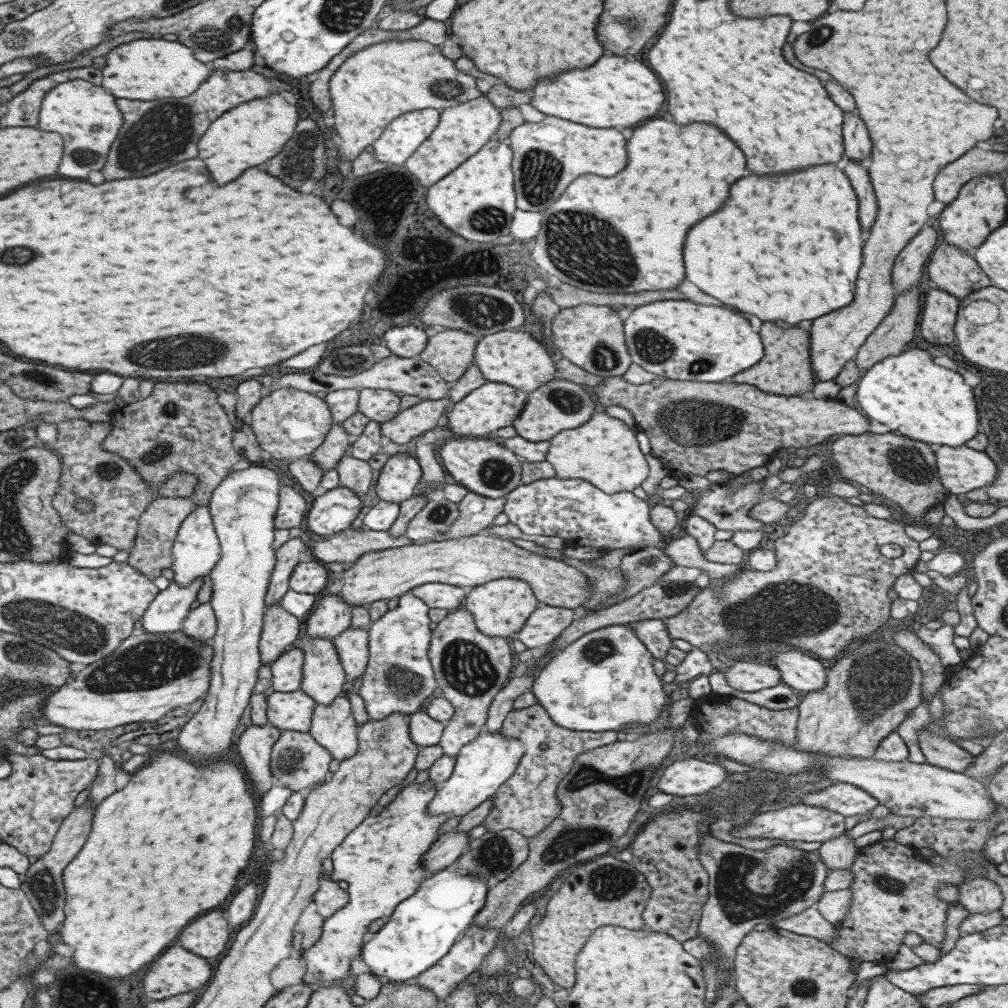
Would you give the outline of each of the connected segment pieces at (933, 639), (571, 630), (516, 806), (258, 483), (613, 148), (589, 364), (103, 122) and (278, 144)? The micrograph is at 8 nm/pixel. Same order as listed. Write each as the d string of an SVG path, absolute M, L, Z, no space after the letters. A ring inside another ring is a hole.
M942 624L937 630L926 630L923 627L919 628L915 633L924 644L934 650L934 654L938 655L940 664L944 667L957 666L961 662L958 650L952 642L953 628L953 626Z
M673 566L665 574L661 574L655 584L643 588L631 598L625 598L613 606L593 611L579 620L573 620L571 625L561 632L558 638L545 647L548 652L558 653L561 649L566 648L569 644L574 643L577 638L592 632L593 630L607 627L610 625L626 625L631 622L640 622L641 620L661 620L663 618L680 614L680 611L687 608L687 605L693 600L693 596L706 588L709 584L709 576L705 570L699 568L689 568L689 566Z
M539 704L519 710L511 709L505 715L500 730L505 738L517 738L522 744L523 753L513 774L492 794L491 809L481 821L481 826L487 828L487 833L511 828L525 838L537 835L557 816L561 803L555 797L555 788L569 772L577 756L617 741L613 730L579 732L561 728Z
M245 463L233 468L212 490L208 500L208 510L219 543L221 558L211 568L208 576L211 583L209 610L216 620L216 632L210 643L212 658L209 661L209 683L203 703L178 734L176 744L188 762L207 764L207 762L225 759L231 752L233 732L239 724L239 718L248 705L249 698L257 680L260 657L258 641L262 630L262 617L265 608L265 591L269 575L275 564L273 541L273 517L278 505L279 480L273 470L254 463Z
M545 116L541 122L524 122L508 135L516 209L541 212L553 204L565 186L585 174L613 176L625 166L625 140L613 128L583 128L569 120Z
M581 304L559 309L551 320L551 342L561 356L586 370L594 379L621 376L631 363L625 348L623 321L609 305Z
M75 79L57 84L45 93L41 100L41 112L37 116L39 130L57 132L63 138L63 158L59 174L67 178L87 178L89 170L99 170L105 156L121 128L121 111L117 110L116 98L100 84L93 85L86 80ZM93 152L93 160L77 160L75 154Z
M279 93L245 100L243 104L229 108L208 124L205 133L197 142L199 158L205 162L207 170L219 186L227 184L243 170L273 158L293 136L295 125L299 121L295 105L286 102Z

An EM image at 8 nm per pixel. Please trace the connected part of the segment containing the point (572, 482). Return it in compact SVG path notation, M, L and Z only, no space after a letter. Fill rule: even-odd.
M543 478L520 484L503 497L503 514L508 522L531 536L559 536L578 546L603 548L607 552L630 548L628 554L647 546L660 547L668 537L651 524L647 502L631 492L605 494L586 480Z

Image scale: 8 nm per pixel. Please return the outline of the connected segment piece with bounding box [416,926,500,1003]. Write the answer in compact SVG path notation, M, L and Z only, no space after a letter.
M468 926L462 936L451 945L445 956L442 956L433 966L416 976L416 984L421 988L425 988L425 990L429 990L438 1003L443 1002L449 996L449 992L455 988L455 984L471 974L477 968L477 965L481 963L481 959L491 951L491 947L495 945L499 934L500 930L495 930L495 928L487 930L487 928Z

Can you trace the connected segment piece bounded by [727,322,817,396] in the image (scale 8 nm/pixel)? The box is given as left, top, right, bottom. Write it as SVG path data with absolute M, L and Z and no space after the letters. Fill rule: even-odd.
M763 322L758 335L762 342L763 356L755 365L730 376L727 380L737 384L750 384L755 388L774 395L806 396L817 382L811 370L809 358L809 333L799 326L781 328L769 322Z

